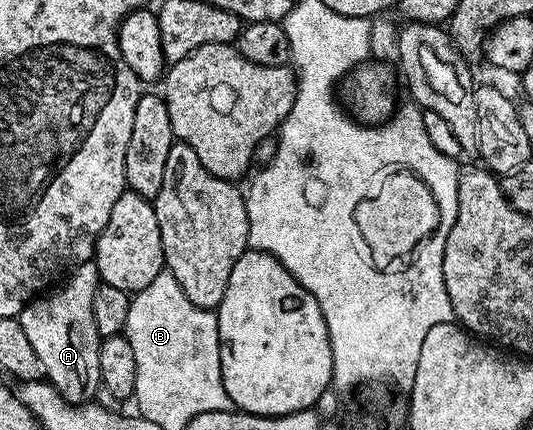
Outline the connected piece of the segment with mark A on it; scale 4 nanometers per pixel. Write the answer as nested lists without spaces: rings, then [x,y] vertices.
[[[96,260],[83,261],[56,286],[58,289],[54,293],[46,292],[44,295],[34,297],[19,315],[23,331],[31,347],[35,347],[35,355],[41,364],[44,380],[60,393],[64,401],[70,401],[72,405],[92,402],[96,389],[101,385],[99,347],[103,339],[95,327],[95,314],[91,311],[91,299],[95,299],[95,291],[102,284]]]

